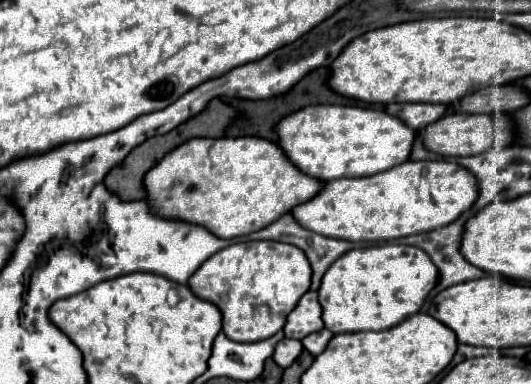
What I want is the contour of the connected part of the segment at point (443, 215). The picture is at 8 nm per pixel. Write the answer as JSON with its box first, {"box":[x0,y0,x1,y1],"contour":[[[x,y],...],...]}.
{"box":[293,161,479,241],"contour":[[[407,161],[395,169],[355,179],[335,179],[311,201],[293,209],[299,223],[345,241],[389,241],[453,223],[479,197],[475,175],[451,161]]]}

